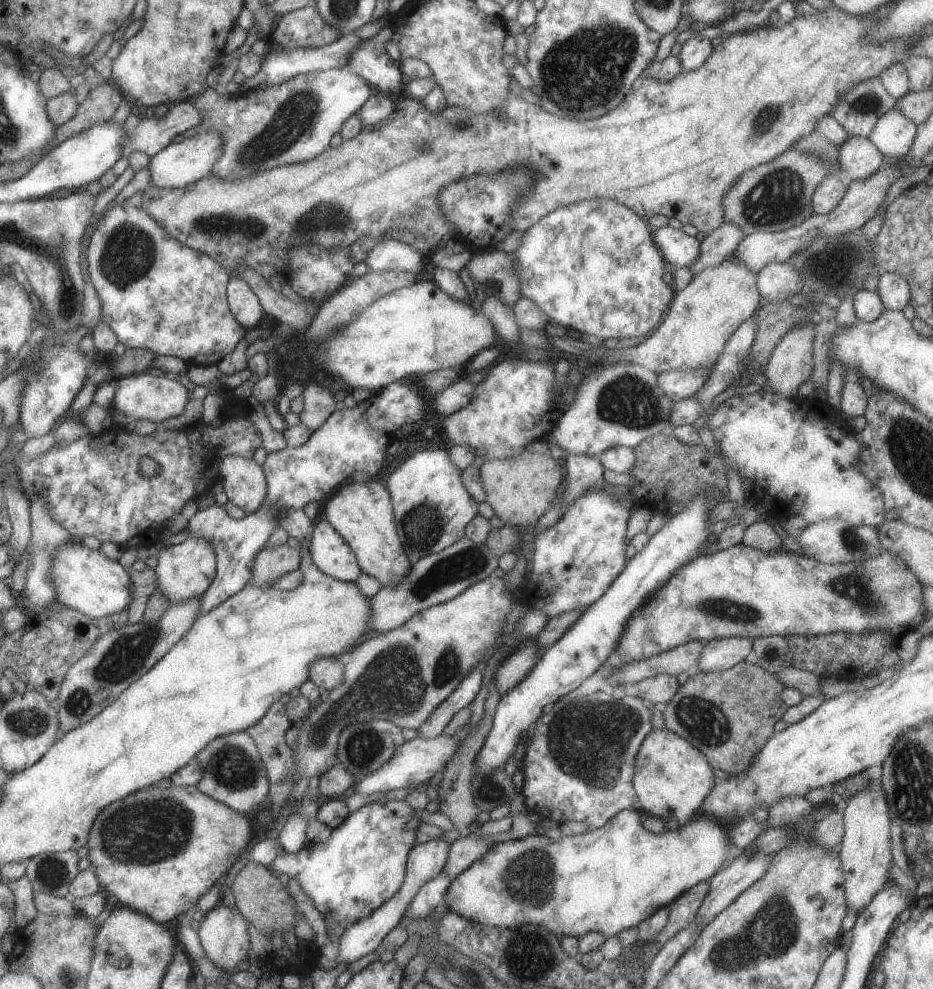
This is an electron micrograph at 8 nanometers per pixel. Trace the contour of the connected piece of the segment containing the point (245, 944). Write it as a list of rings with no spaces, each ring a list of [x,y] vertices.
[[[222,902],[211,906],[205,917],[197,932],[206,956],[216,967],[236,973],[234,968],[249,960],[249,923],[236,908]]]

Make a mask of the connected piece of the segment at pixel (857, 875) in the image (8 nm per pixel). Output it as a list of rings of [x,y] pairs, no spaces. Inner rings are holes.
[[[874,780],[860,792],[856,792],[849,800],[844,812],[844,836],[838,849],[838,858],[842,862],[845,877],[845,894],[848,909],[862,912],[866,904],[884,889],[884,884],[891,877],[893,856],[891,852],[890,810],[886,801],[885,789],[881,786],[874,790]]]

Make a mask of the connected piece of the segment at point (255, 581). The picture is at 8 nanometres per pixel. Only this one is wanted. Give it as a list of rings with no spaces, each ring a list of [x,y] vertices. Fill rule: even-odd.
[[[286,543],[276,548],[262,548],[254,558],[252,578],[249,586],[260,586],[260,588],[272,587],[272,584],[288,574],[300,568],[302,556],[300,548],[290,548]]]

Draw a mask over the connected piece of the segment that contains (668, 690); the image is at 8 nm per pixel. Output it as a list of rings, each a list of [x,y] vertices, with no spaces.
[[[658,674],[637,683],[640,689],[640,698],[654,707],[663,707],[680,689],[676,676],[672,674]]]

